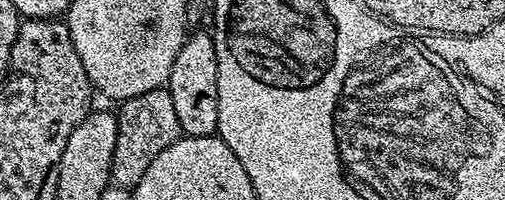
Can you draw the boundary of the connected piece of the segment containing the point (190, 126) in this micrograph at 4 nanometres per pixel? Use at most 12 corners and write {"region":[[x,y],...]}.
{"region":[[209,31],[187,35],[168,81],[188,136],[218,130],[218,63]]}

